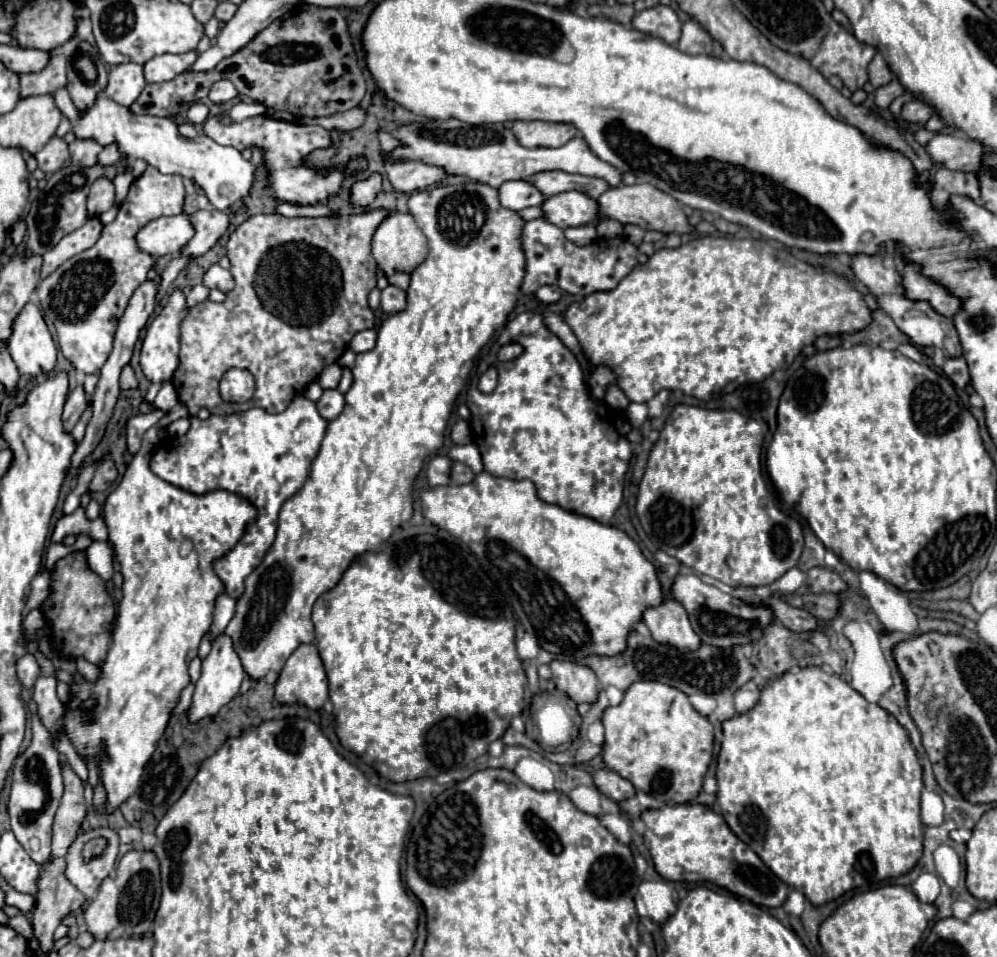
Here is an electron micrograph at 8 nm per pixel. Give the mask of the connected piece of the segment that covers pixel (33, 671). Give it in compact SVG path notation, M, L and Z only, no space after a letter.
M24 655L20 661L18 661L18 679L20 679L20 683L24 685L24 687L28 687L28 689L32 689L34 687L34 683L36 683L36 679L38 679L38 673L40 673L40 667L38 667L38 663L36 663L36 659L34 659L34 655Z

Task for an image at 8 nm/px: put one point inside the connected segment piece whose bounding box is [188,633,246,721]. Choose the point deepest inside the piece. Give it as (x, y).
(222, 673)

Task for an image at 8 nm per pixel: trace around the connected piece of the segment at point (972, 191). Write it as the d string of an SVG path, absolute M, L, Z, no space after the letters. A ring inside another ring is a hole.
M936 171L936 183L932 191L932 203L947 213L950 203L950 195L966 195L972 201L980 201L980 181L974 173L962 173L962 171Z

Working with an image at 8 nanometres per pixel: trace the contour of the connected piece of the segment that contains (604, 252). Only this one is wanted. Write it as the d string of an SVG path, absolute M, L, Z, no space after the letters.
M546 219L526 221L522 227L522 251L526 255L526 275L522 279L522 293L530 295L542 285L556 285L570 295L592 295L596 291L612 291L622 277L626 277L634 267L646 265L648 257L638 251L634 243L626 237L596 239L586 247L578 247L566 239L564 231Z

